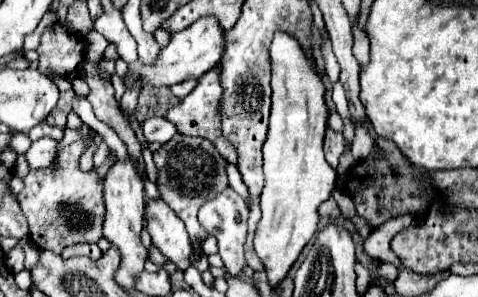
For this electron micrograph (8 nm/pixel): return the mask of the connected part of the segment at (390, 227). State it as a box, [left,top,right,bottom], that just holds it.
[362,216,414,270]

